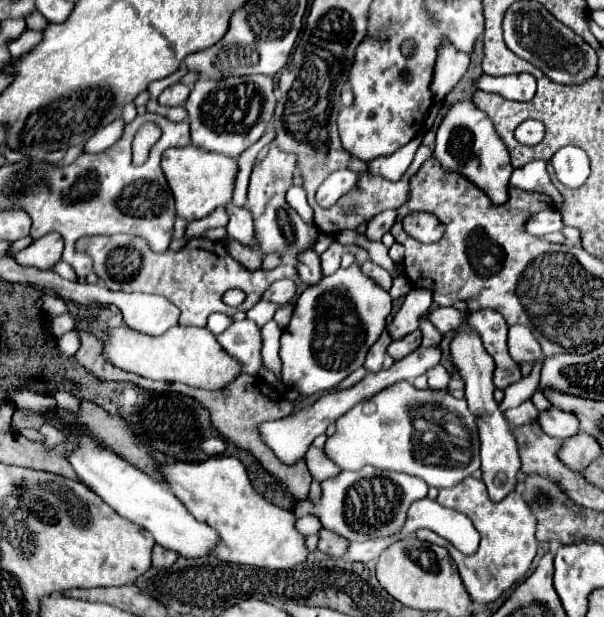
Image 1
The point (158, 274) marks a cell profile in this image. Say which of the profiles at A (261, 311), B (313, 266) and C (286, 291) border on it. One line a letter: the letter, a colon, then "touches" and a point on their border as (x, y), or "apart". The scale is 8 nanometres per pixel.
A: touches (253, 305)
B: touches (296, 271)
C: touches (277, 281)

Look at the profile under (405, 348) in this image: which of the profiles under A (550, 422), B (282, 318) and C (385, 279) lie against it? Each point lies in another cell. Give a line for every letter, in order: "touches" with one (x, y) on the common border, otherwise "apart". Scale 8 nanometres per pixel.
A: apart
B: apart
C: apart

